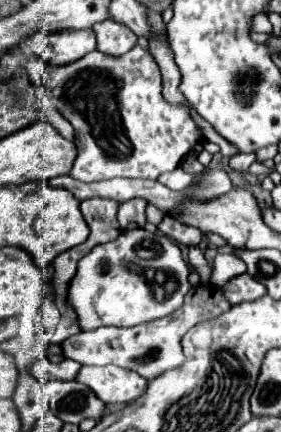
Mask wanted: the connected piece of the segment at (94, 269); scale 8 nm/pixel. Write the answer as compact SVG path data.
M141 228L125 230L117 240L99 244L81 258L77 274L69 282L67 302L75 310L75 322L81 330L95 330L99 326L129 328L175 312L191 290L187 282L189 272L173 240Z

